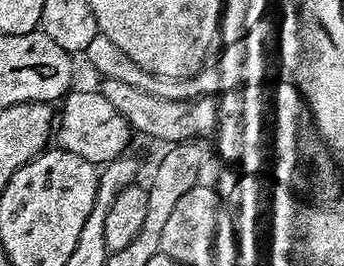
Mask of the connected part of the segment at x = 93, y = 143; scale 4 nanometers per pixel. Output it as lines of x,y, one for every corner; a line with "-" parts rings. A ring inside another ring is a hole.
71,89
61,99
62,114
56,118
56,142
61,149
76,152
76,156
84,156
84,160
95,164
105,164
123,157
130,146
132,131
128,120
104,100
104,96
97,89
77,90

